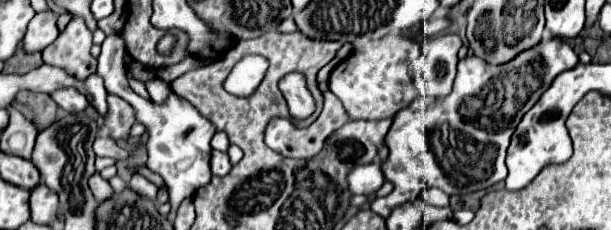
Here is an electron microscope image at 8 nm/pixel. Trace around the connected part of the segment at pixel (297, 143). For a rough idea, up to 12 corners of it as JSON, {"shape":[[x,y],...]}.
{"shape":[[334,93],[306,129],[274,117],[264,143],[292,159],[310,159],[348,121]]}

